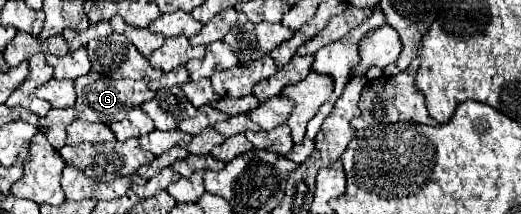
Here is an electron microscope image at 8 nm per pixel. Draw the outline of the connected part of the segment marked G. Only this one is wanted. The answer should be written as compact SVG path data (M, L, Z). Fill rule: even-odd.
M89 71L87 75L75 79L75 89L77 89L75 109L81 113L81 119L91 123L105 123L105 125L121 121L123 117L127 117L129 109L155 97L155 91L147 89L147 81L111 79L111 77L103 77L97 71Z

